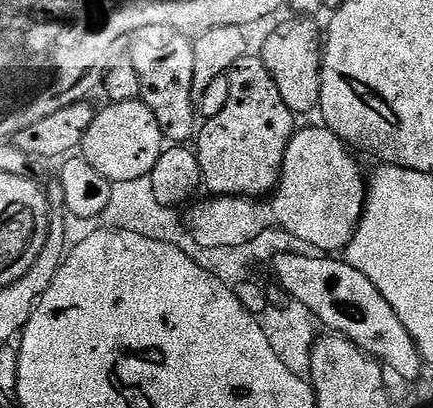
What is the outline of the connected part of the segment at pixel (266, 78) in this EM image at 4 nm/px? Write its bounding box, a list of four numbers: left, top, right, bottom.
[195,56,295,200]

